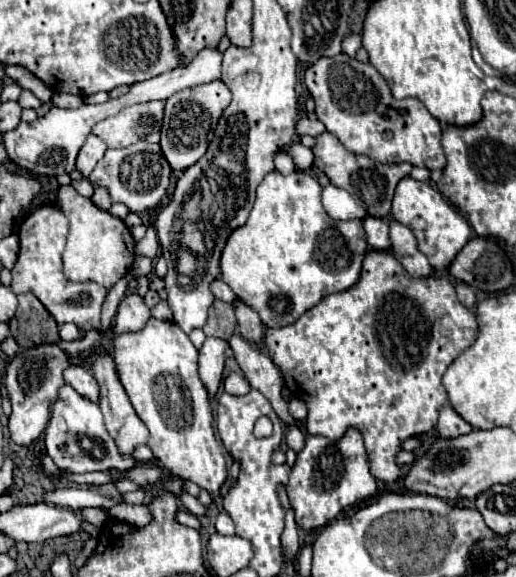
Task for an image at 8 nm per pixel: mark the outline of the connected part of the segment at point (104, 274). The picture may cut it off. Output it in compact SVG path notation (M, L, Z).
M59 186L57 208L69 218L67 248L63 252L63 274L71 282L97 282L111 288L135 260L135 240L121 218L97 208L89 198L75 192L73 186Z

